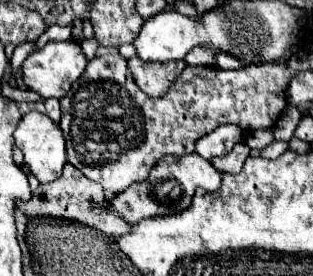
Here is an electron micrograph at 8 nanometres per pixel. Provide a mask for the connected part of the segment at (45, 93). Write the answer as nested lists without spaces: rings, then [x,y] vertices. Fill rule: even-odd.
[[[68,39],[68,41],[50,41],[46,43],[40,51],[36,53],[30,53],[28,59],[22,63],[22,71],[24,71],[24,85],[36,93],[42,95],[42,99],[48,99],[48,97],[64,97],[72,83],[84,73],[88,65],[88,59],[80,47],[78,41],[74,39]]]

